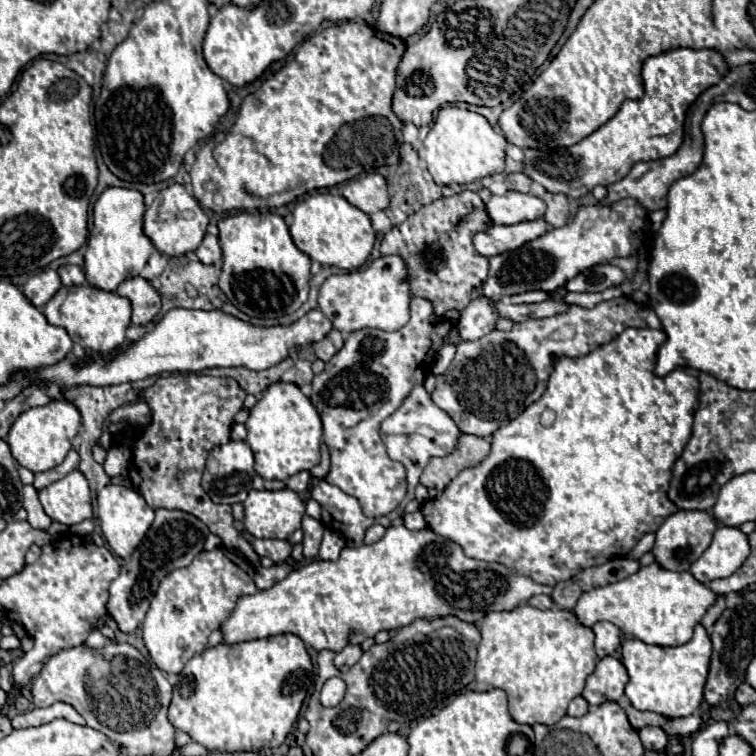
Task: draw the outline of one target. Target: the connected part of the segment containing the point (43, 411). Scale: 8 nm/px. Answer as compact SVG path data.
M55 399L43 407L31 407L21 413L5 441L21 467L27 467L33 473L43 473L57 467L65 459L67 451L73 447L73 439L77 435L79 425L81 415L77 407L65 399Z

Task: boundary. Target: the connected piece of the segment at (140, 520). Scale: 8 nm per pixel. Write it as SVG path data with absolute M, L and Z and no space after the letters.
M111 483L99 491L97 505L99 505L97 507L97 519L101 525L103 537L107 541L107 547L117 557L129 559L153 523L153 509L145 503L145 499L137 491L133 491L129 487L121 487L121 485L111 485Z

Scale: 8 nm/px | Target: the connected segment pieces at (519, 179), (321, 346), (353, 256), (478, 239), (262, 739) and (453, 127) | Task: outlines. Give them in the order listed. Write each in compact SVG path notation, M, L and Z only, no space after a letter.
M511 173L505 177L505 185L513 191L521 191L521 193L529 193L531 189L531 179L525 173Z
M323 339L323 341L319 341L319 343L313 343L313 351L315 351L315 355L317 355L323 363L331 361L331 357L337 353L337 349L333 347L333 343L331 343L329 339Z
M315 191L300 200L303 201L297 201L293 223L289 227L297 249L301 249L305 255L309 255L313 261L319 261L321 265L339 267L345 271L353 271L365 265L375 243L375 231L371 227L369 215L349 205L345 197L331 195L329 192Z
M533 219L517 225L491 225L487 231L477 233L473 243L481 255L491 257L505 251L513 251L523 243L529 243L545 233L547 233L545 219Z
M291 633L245 643L219 643L189 659L173 685L173 701L169 705L169 721L175 729L191 735L193 741L211 751L257 751L279 747L293 729L303 699L313 681L313 663L305 643Z
M445 105L439 111L437 121L433 123L423 143L421 159L427 163L427 171L431 173L437 185L453 185L453 183L465 185L487 175L503 173L505 145L507 145L507 139L495 133L483 115L477 115L473 111L459 109L453 105Z

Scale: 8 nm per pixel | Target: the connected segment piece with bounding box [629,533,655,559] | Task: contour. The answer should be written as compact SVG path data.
M647 533L639 543L637 543L637 547L629 553L629 557L633 557L633 559L639 559L643 553L647 553L647 551L651 551L651 547L655 545L655 535L653 533Z

